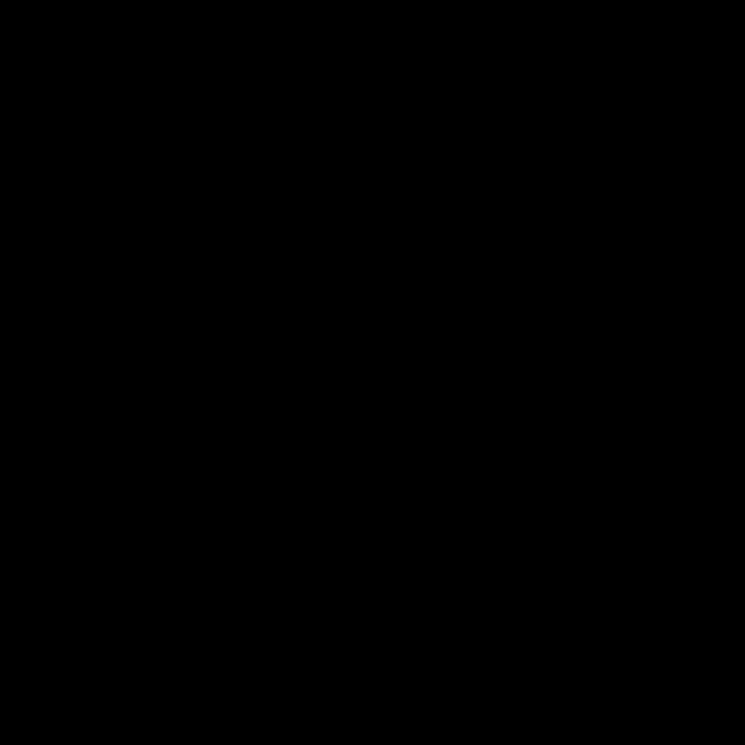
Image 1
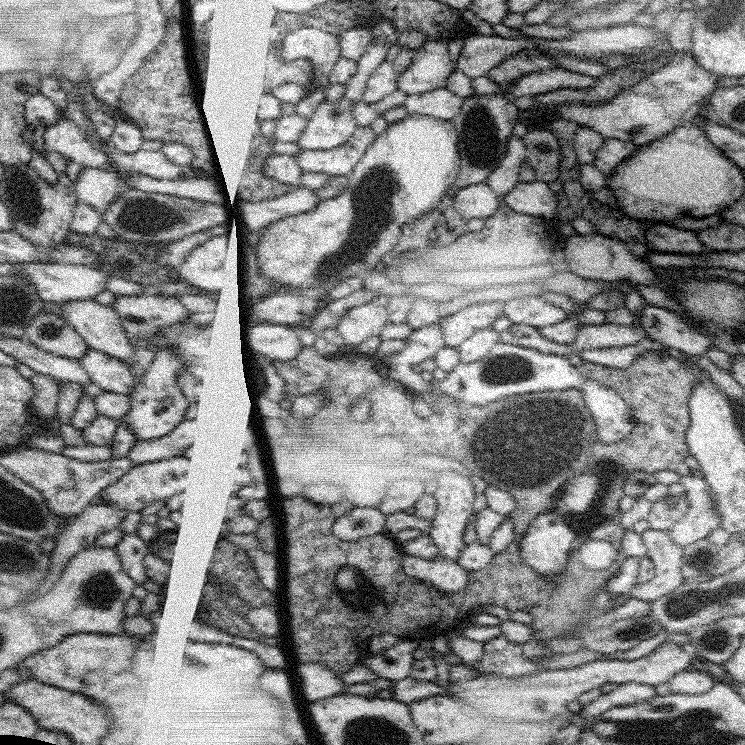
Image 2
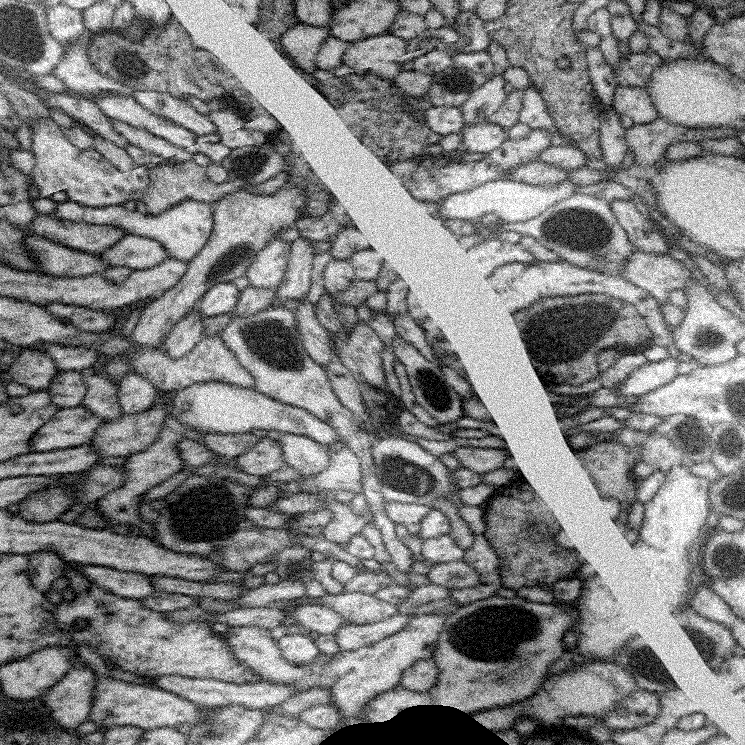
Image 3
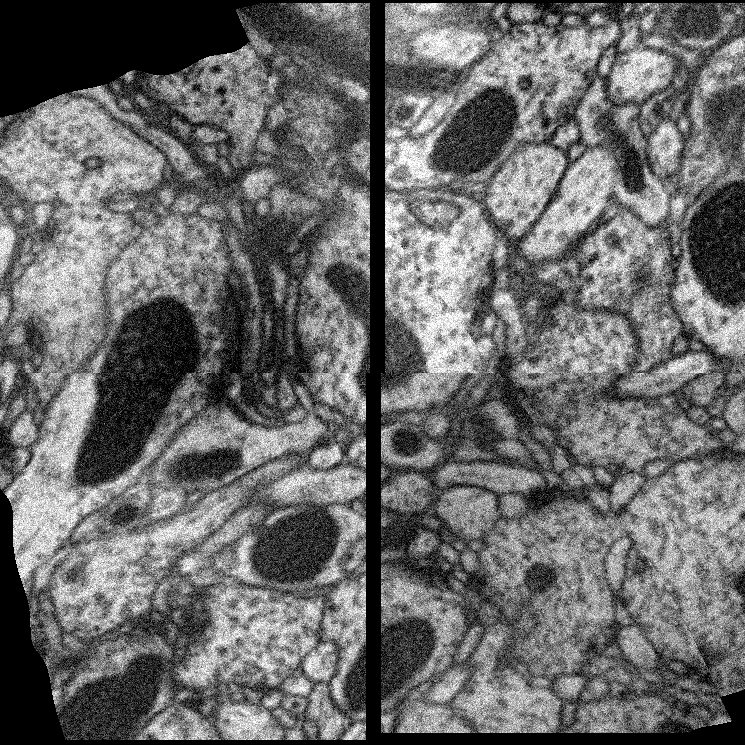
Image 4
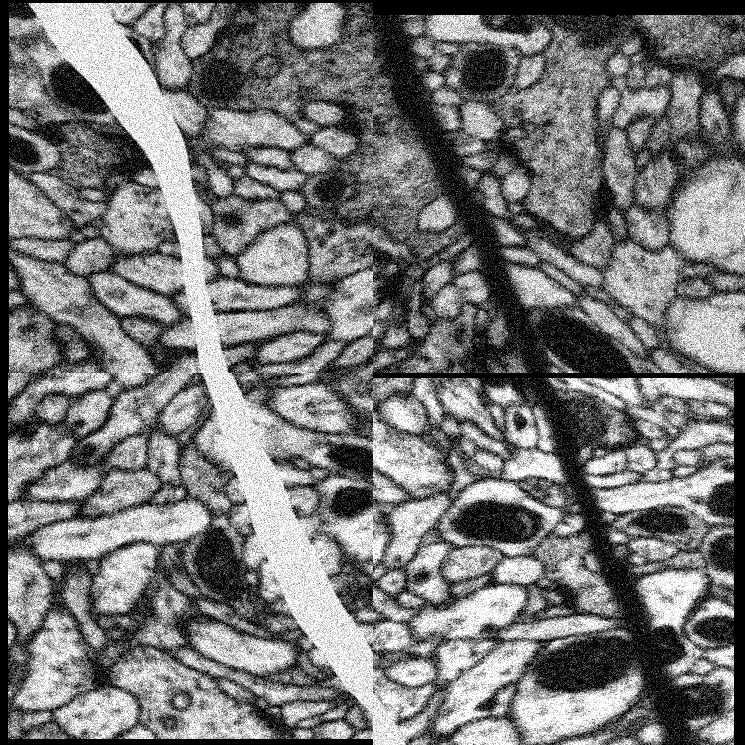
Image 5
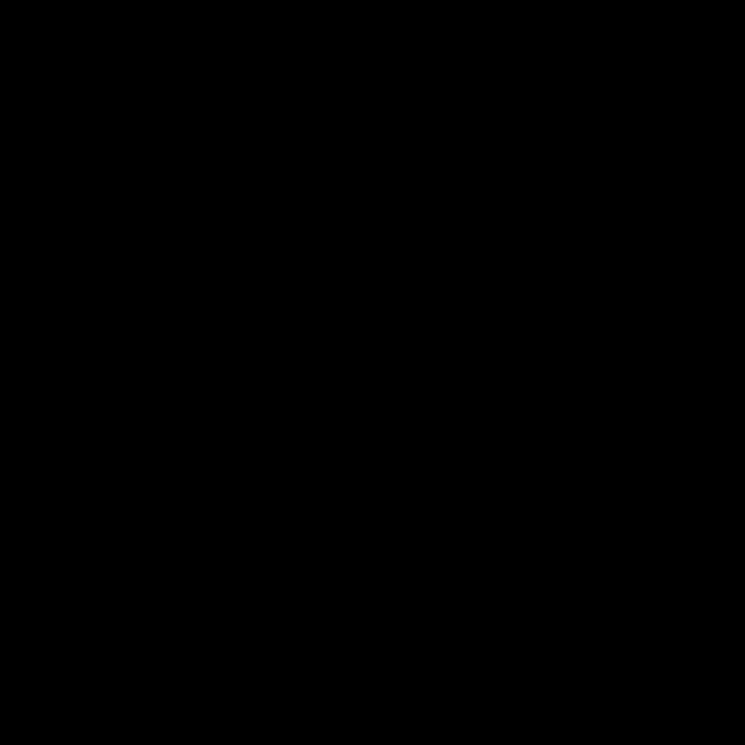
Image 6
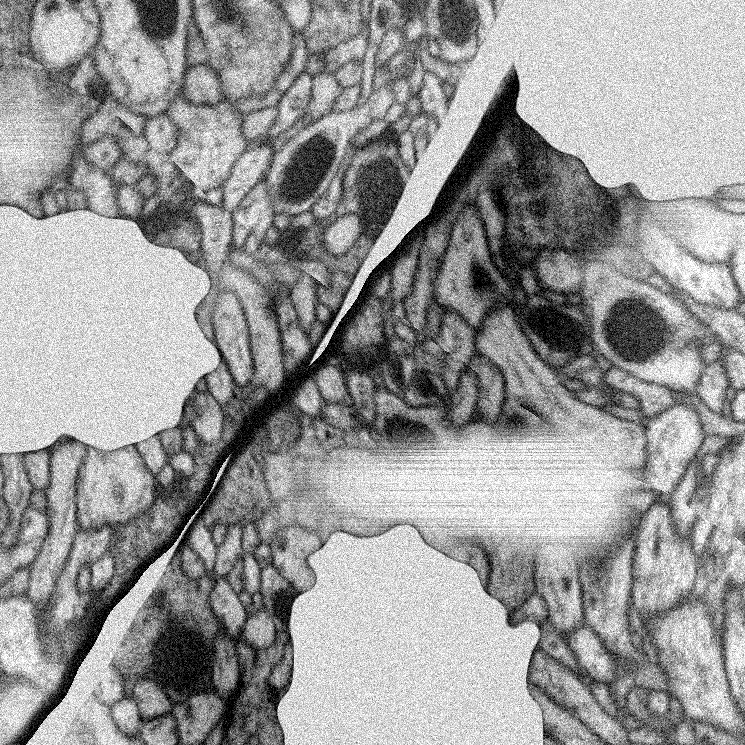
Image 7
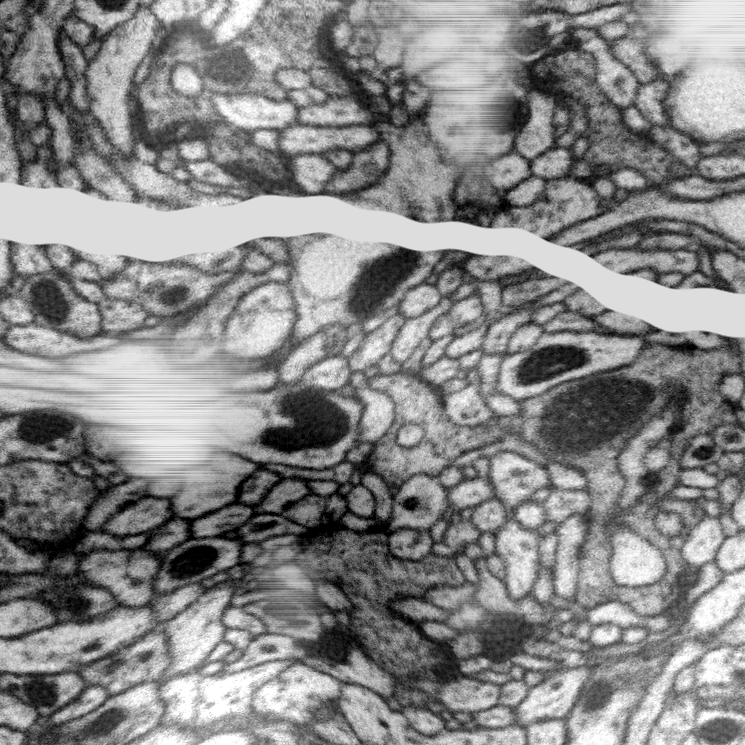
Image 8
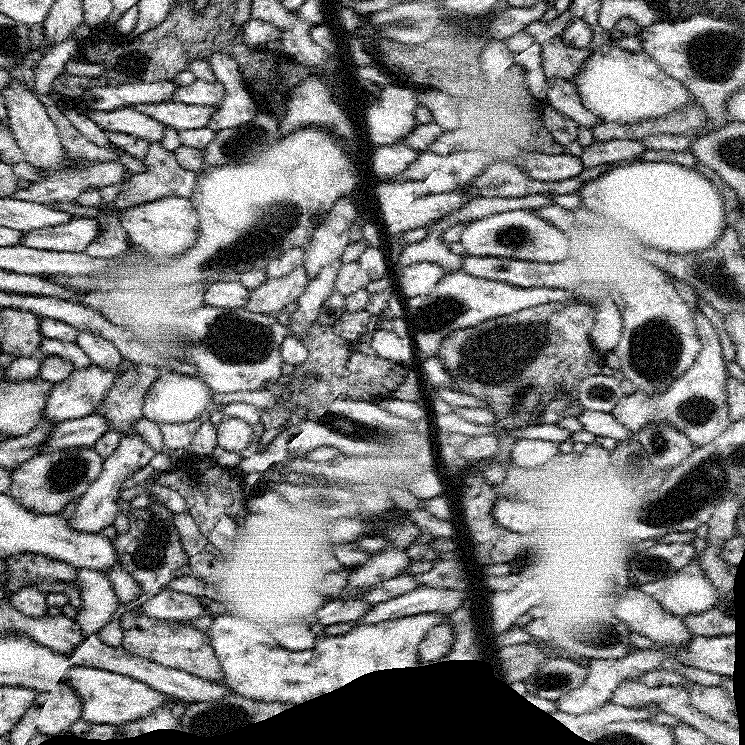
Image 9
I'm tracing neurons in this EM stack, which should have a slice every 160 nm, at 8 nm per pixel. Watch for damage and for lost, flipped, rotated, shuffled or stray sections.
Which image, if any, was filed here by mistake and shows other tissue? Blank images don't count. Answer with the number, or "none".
4

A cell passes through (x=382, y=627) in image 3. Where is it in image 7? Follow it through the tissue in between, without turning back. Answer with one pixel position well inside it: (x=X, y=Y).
(x=744, y=376)

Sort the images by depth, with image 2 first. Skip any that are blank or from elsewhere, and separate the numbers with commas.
2, 8, 9, 3, 5, 7

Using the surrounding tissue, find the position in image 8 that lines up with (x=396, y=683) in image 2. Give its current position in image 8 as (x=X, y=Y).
(x=500, y=711)

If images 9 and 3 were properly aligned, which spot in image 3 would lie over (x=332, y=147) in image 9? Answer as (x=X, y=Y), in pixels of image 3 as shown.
(x=389, y=143)

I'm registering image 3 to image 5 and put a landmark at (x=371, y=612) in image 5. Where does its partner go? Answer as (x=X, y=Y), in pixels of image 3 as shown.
(x=312, y=562)

